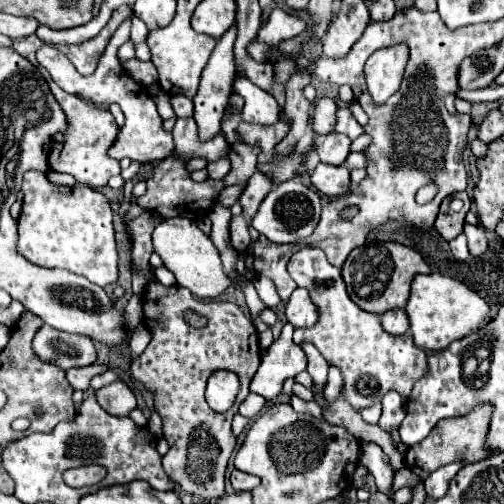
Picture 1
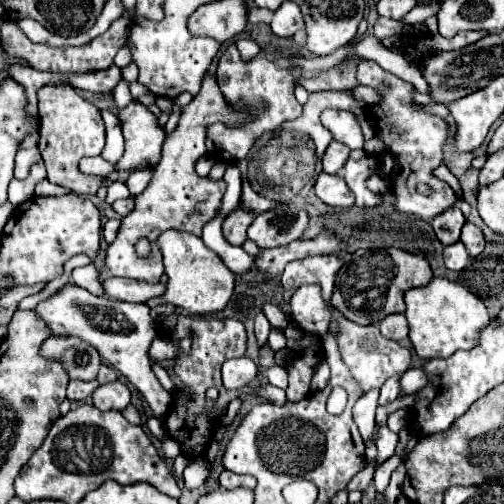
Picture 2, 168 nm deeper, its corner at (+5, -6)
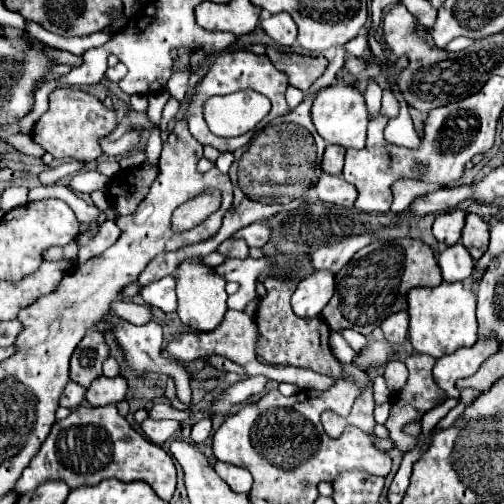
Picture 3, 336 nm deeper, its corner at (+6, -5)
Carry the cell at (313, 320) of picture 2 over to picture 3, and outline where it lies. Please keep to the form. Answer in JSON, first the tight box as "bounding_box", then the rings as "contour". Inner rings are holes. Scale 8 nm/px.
{"bounding_box":[291,270,335,318],"contour":[[[317,270],[297,284],[297,290],[291,300],[293,312],[301,318],[319,316],[321,310],[331,300],[333,292],[335,292],[333,272],[329,274],[329,270]]]}

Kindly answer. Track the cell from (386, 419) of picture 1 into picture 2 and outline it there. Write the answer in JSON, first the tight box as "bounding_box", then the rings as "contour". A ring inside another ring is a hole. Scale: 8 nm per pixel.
{"bounding_box":[378,379,398,405],"contour":[[[390,379],[390,381],[386,381],[386,383],[382,385],[378,403],[380,403],[380,405],[386,405],[386,403],[392,403],[396,397],[398,397],[398,379]]]}

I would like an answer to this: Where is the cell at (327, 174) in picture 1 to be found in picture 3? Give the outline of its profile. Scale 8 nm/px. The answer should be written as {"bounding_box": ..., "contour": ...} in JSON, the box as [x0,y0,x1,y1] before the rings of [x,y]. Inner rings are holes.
{"bounding_box":[315,174,357,208],"contour":[[[321,174],[315,188],[317,188],[317,194],[323,202],[345,206],[345,208],[351,208],[357,198],[357,188],[353,184],[349,184],[343,176]]]}

